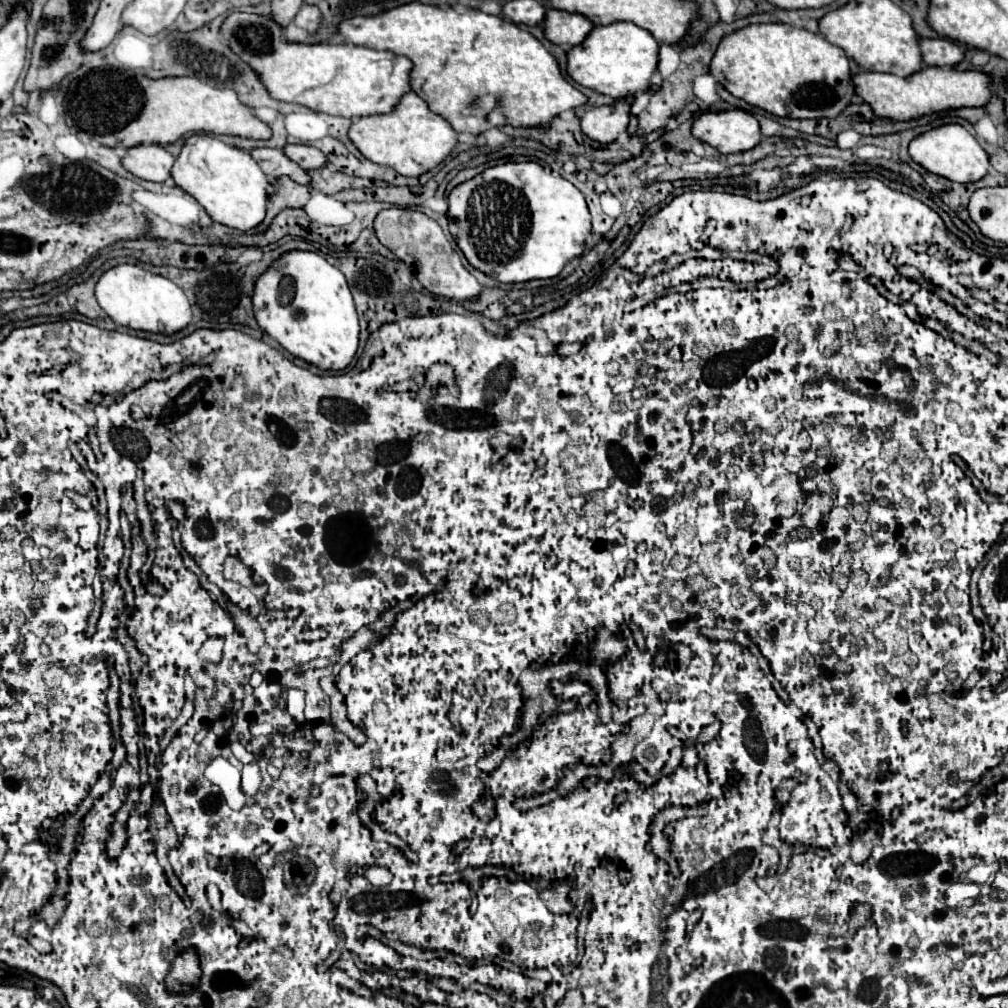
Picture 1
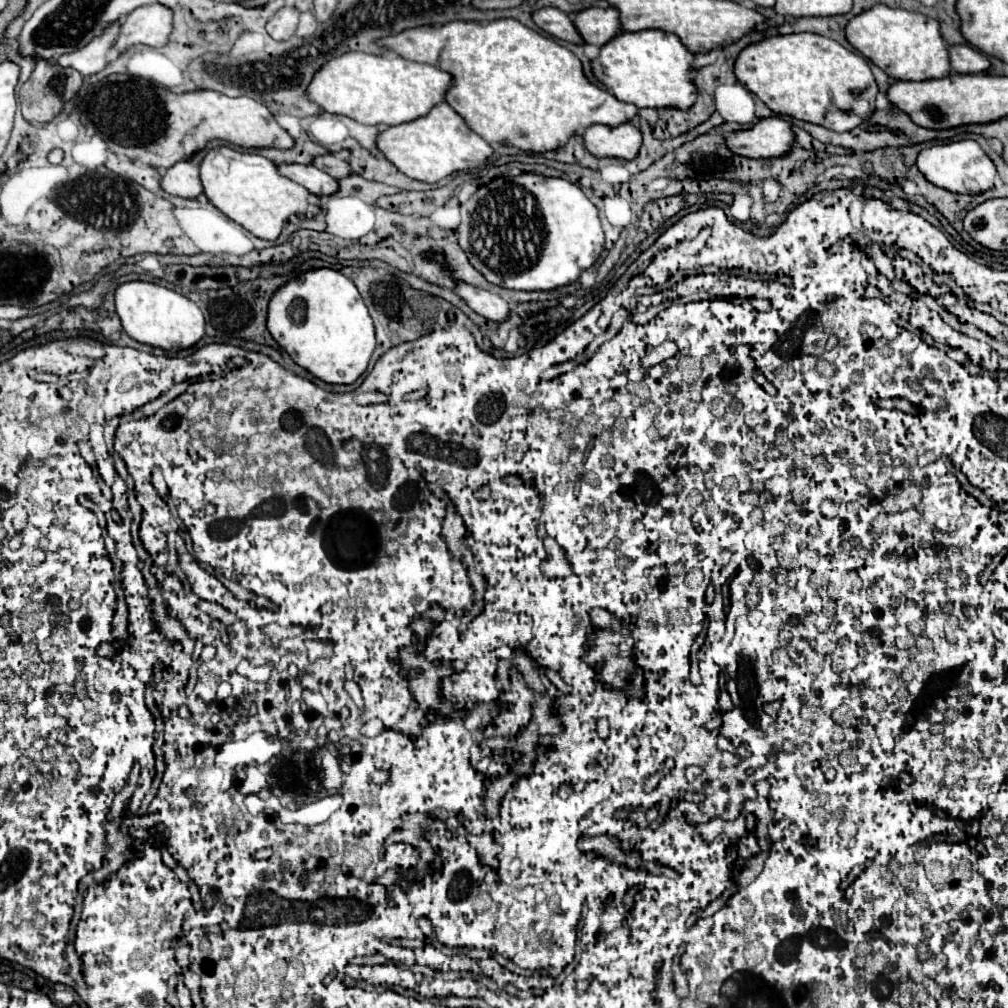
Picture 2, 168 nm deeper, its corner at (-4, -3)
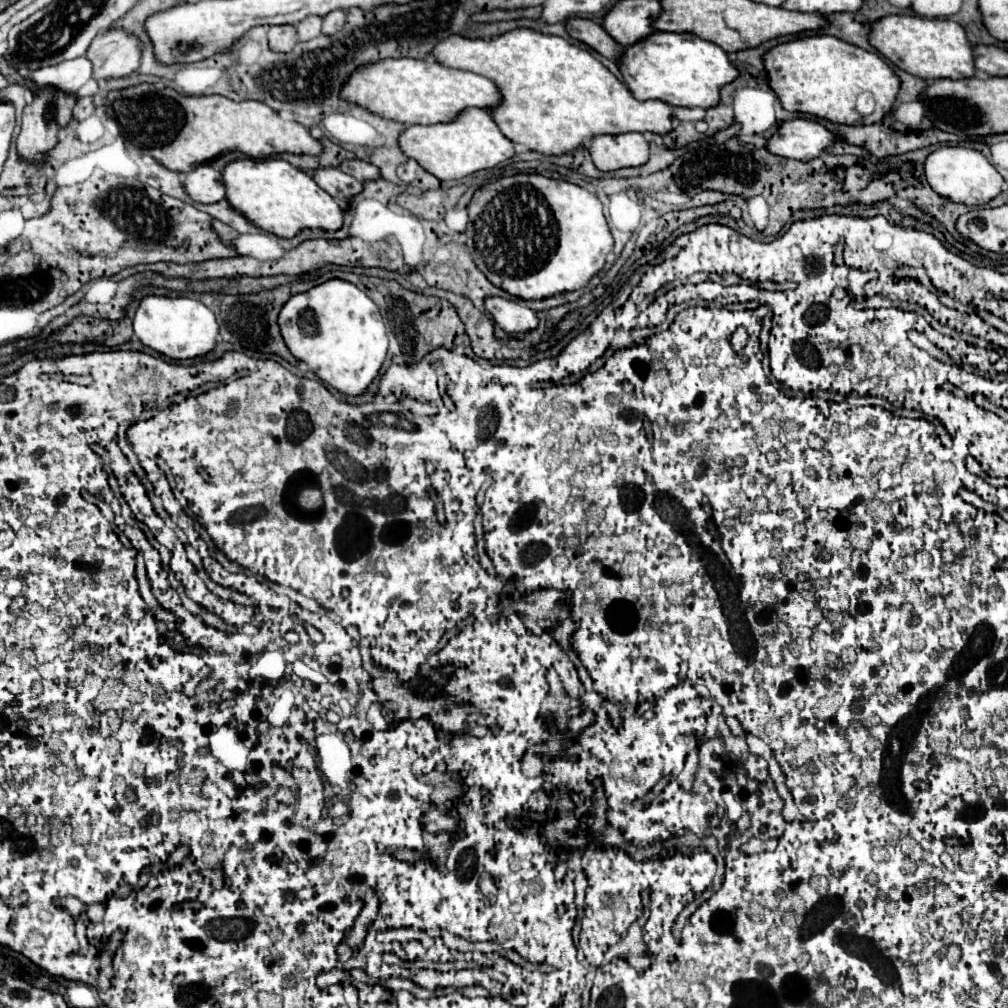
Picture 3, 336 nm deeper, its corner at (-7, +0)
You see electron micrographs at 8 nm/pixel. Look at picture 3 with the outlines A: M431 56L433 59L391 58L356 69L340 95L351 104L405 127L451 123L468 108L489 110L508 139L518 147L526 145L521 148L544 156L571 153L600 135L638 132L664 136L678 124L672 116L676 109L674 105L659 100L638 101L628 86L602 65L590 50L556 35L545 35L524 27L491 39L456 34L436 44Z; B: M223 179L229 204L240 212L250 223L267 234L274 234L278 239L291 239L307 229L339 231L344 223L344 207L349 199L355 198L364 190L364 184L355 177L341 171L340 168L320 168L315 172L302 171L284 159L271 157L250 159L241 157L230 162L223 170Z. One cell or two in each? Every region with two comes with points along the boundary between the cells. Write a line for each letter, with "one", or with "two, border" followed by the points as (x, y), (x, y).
A: two, border (432, 59), (446, 66), (471, 70), (492, 80), (502, 94), (502, 102), (489, 111)
B: two, border (311, 173), (313, 179), (324, 190), (342, 203)

